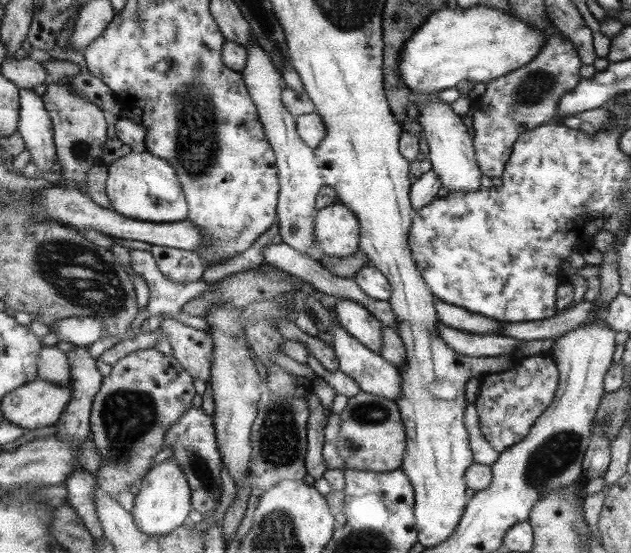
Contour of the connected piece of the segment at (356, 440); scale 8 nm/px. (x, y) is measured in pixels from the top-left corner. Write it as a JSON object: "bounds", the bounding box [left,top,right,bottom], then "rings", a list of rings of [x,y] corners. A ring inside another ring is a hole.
{"bounds":[335,391,408,472],"rings":[[[360,391],[350,397],[340,418],[342,424],[335,445],[345,460],[344,468],[374,472],[390,472],[401,468],[408,450],[408,438],[400,408],[395,401]]]}

